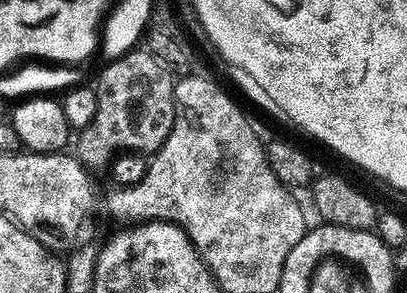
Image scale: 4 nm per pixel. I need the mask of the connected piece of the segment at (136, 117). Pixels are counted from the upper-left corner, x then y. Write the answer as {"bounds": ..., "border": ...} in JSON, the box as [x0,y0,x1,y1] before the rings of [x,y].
{"bounds":[76,50,177,169],"border":[[[132,50],[125,55],[110,59],[102,70],[101,77],[95,81],[97,89],[97,109],[95,118],[86,128],[80,129],[77,140],[76,159],[80,160],[86,169],[108,169],[114,159],[122,154],[137,154],[146,152],[152,154],[163,146],[167,134],[173,132],[173,120],[177,116],[177,106],[173,102],[174,77],[169,68],[161,63],[148,50]]]}

